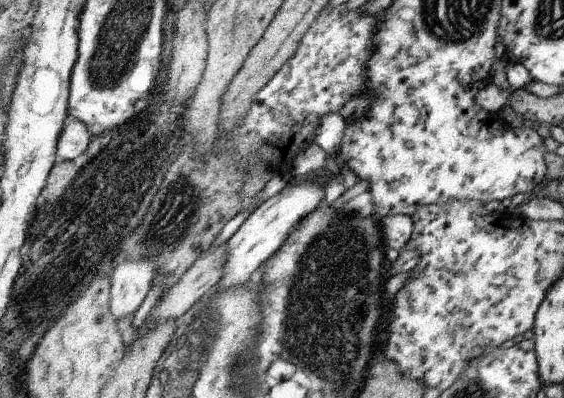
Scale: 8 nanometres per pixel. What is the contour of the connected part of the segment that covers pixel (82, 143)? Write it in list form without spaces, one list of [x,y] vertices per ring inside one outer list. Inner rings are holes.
[[[70,118],[66,122],[66,128],[60,138],[58,155],[64,161],[76,160],[90,150],[92,142],[94,142],[94,136],[92,136],[88,124]]]

